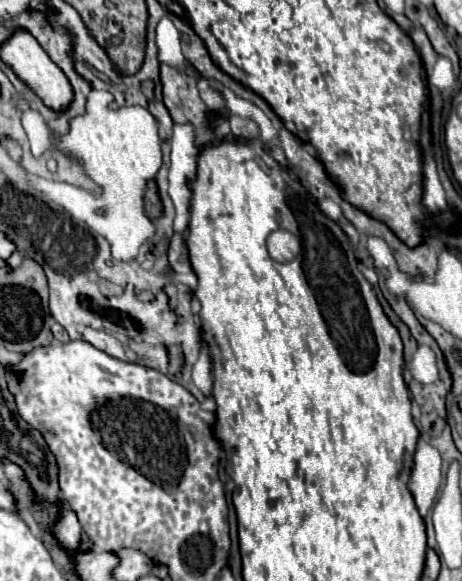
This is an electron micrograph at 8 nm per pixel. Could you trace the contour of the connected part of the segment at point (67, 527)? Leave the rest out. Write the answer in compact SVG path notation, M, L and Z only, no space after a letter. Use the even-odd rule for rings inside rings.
M64 508L62 514L58 516L58 522L54 526L54 532L58 536L58 540L70 548L70 550L78 550L78 542L82 540L82 528L78 518L70 508Z

